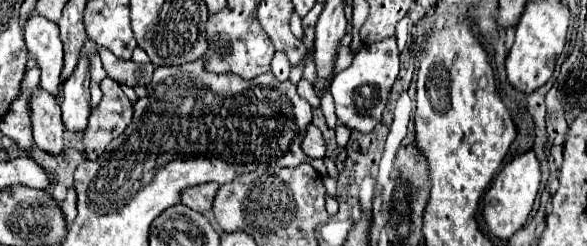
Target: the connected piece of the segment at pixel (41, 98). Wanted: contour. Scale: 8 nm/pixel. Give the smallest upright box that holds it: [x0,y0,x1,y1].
[28,87,64,155]

